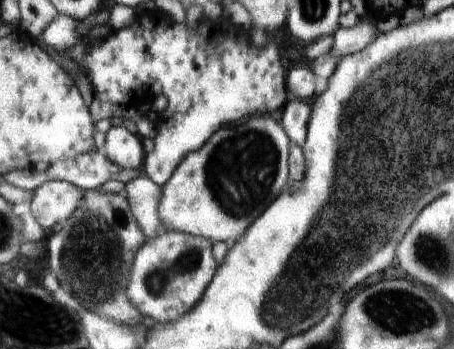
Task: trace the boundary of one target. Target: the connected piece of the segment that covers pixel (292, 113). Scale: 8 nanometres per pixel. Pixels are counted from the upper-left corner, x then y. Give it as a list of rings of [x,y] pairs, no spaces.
[[[291,98],[282,109],[281,126],[291,143],[295,143],[302,150],[306,141],[307,123],[311,114],[311,107],[299,99]]]

